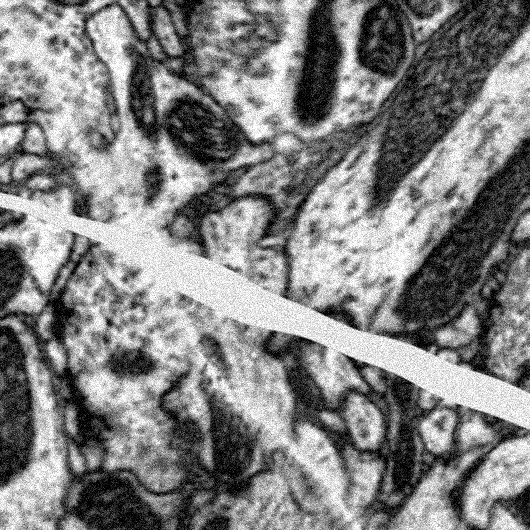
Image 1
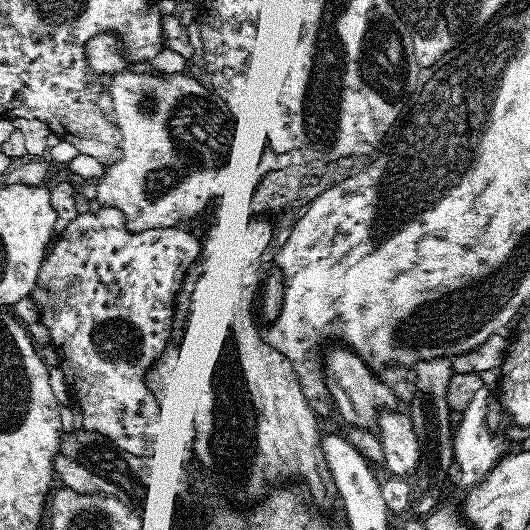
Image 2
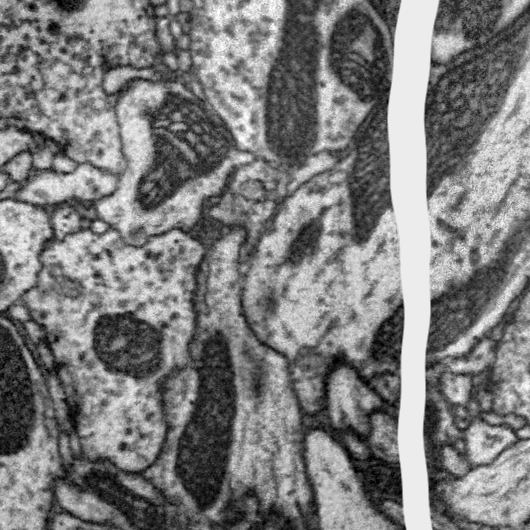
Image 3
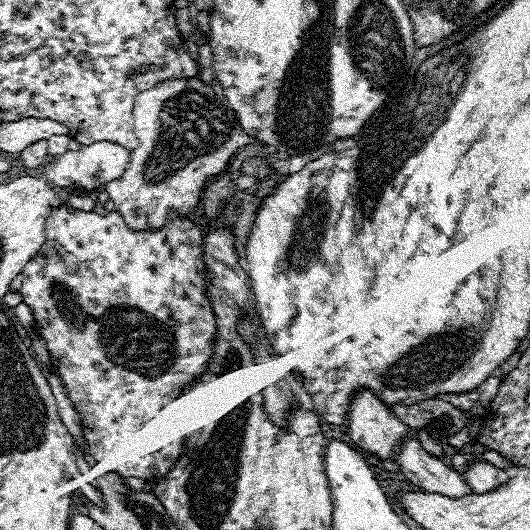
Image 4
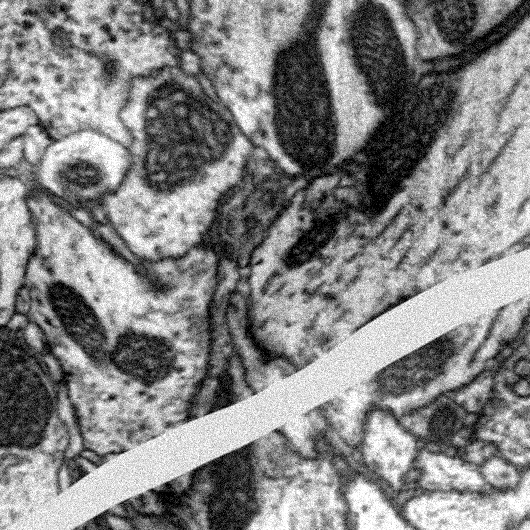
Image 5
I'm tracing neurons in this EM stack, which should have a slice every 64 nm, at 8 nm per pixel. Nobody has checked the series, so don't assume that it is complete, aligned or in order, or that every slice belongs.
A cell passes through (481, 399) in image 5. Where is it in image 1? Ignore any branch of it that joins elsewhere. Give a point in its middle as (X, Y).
(468, 326)

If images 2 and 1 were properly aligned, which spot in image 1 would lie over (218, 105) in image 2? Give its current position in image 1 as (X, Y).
(208, 107)

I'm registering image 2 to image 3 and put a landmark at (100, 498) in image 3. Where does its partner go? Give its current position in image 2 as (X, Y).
(107, 483)

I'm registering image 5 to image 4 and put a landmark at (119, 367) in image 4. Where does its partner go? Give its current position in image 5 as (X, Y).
(124, 374)

